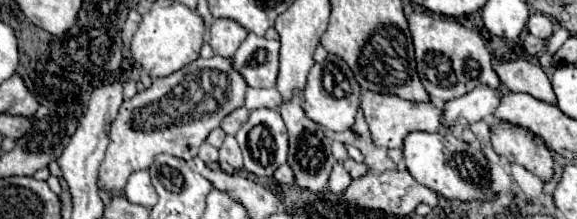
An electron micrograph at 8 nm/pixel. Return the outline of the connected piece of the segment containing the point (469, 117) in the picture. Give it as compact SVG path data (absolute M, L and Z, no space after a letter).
M484 85L476 87L474 91L466 93L464 97L444 103L444 107L442 107L444 117L440 119L442 131L448 131L448 127L454 123L466 121L470 125L480 119L486 119L494 113L496 105L498 105L498 93L494 89L484 87Z

